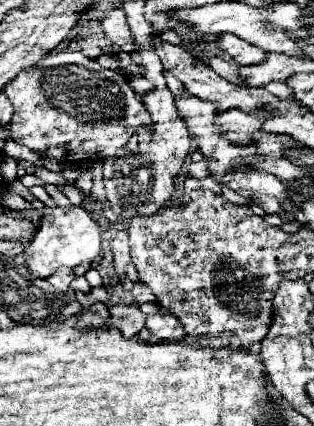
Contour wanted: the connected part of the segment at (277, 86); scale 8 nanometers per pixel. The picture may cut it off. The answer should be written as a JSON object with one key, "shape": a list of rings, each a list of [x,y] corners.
{"shape":[[[269,83],[265,89],[269,93],[273,93],[275,97],[279,97],[281,101],[297,101],[295,95],[293,95],[293,91],[291,91],[291,87],[287,83]]]}

